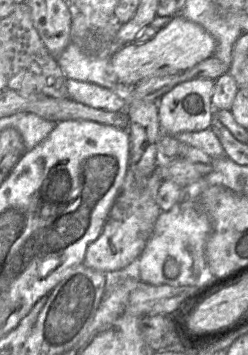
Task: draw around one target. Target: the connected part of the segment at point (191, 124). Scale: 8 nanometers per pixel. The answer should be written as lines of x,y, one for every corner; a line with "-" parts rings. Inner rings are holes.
191,79
174,86
158,101
158,115
163,133
176,136
183,132
209,129
214,114
214,81

